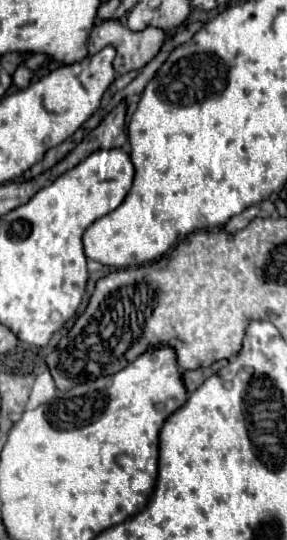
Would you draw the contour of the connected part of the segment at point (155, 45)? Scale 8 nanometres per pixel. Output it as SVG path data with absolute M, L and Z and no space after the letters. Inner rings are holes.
M121 21L117 23L97 23L87 41L89 55L99 53L107 45L115 47L117 55L113 61L115 73L129 73L145 67L161 49L165 33L157 27L147 27L145 31L129 31Z

